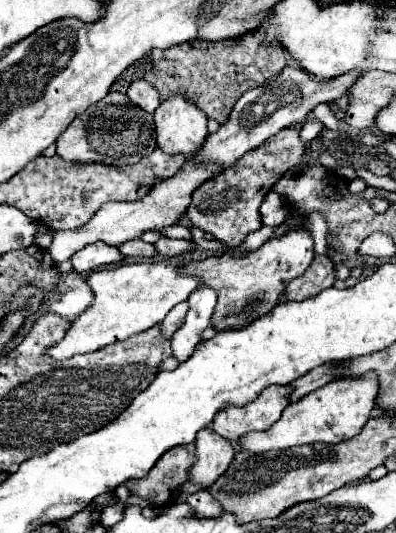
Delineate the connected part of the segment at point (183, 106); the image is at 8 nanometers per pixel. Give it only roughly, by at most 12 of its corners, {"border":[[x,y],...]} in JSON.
{"border":[[185,94],[155,110],[157,146],[189,156],[207,116]]}

